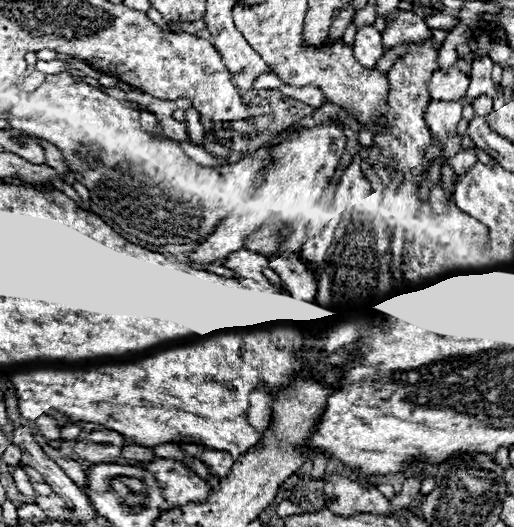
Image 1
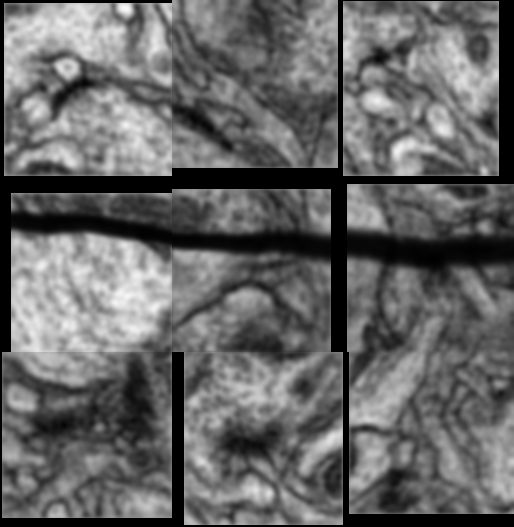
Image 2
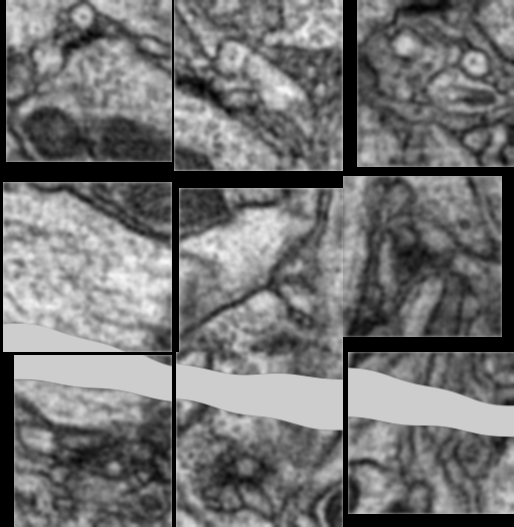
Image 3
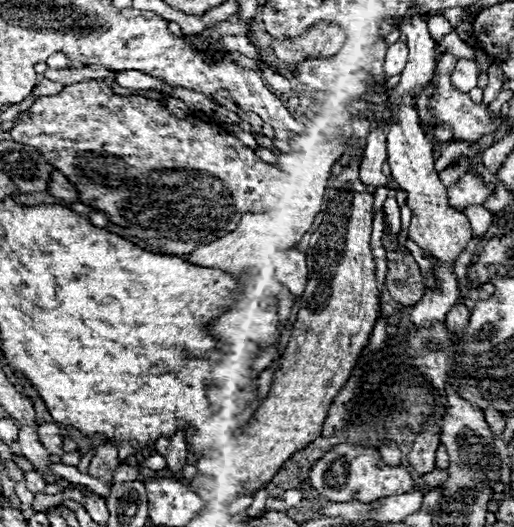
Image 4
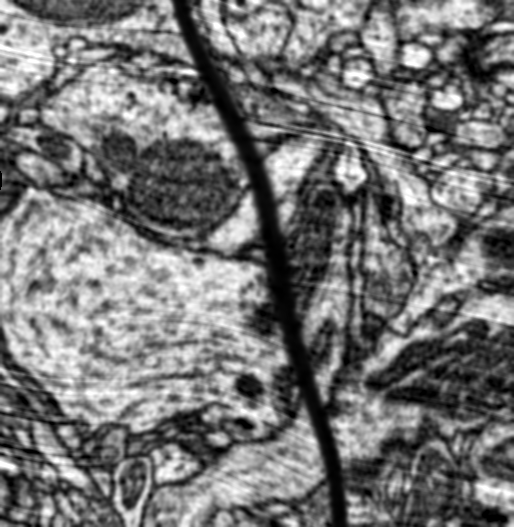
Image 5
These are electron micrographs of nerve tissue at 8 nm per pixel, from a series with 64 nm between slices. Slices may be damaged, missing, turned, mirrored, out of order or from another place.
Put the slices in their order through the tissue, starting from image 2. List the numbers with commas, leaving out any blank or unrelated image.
2, 3, 4, 5, 1

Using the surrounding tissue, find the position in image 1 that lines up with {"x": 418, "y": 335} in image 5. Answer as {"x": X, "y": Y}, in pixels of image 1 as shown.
{"x": 462, "y": 345}

